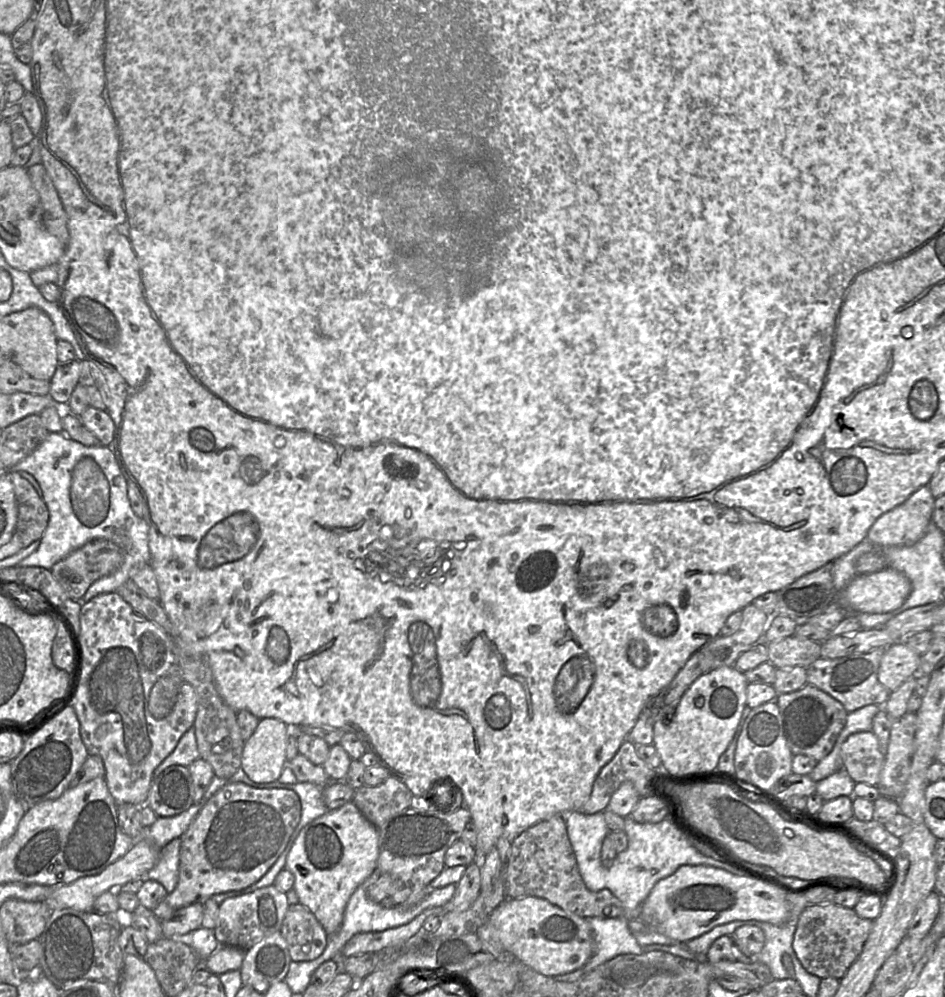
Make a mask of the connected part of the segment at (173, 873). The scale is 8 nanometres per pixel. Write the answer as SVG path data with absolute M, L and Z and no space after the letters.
M176 838L159 850L155 866L148 872L148 879L161 883L168 893L177 886L179 880L181 839Z

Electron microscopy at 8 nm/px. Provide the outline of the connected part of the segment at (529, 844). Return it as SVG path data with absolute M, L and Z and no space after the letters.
M561 814L539 821L513 839L505 866L505 892L507 899L543 898L564 911L584 918L624 916L622 903L610 890L592 892L585 886L568 838L565 815Z

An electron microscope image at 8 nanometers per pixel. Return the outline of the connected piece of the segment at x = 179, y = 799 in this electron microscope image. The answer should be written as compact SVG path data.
M173 765L152 780L146 804L158 817L173 817L194 804L194 787L187 766Z

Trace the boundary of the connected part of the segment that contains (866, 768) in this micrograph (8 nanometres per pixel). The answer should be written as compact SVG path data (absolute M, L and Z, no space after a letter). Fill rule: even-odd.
M873 731L851 734L842 744L841 758L842 767L855 783L878 784L885 755Z

